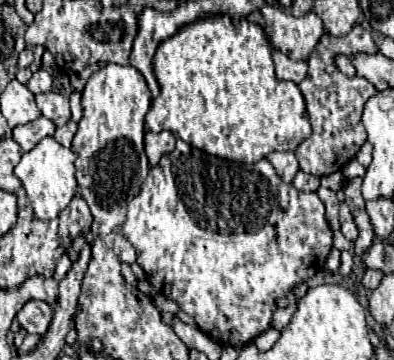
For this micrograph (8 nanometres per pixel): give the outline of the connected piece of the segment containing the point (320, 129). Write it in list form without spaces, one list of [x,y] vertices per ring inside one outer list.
[[[360,24],[352,28],[352,32],[344,38],[336,38],[326,34],[320,44],[316,46],[314,54],[308,60],[308,76],[298,84],[298,88],[304,94],[310,124],[312,124],[312,136],[304,140],[296,148],[296,158],[300,162],[300,170],[314,174],[314,176],[326,176],[332,172],[342,170],[342,166],[356,156],[360,146],[366,142],[366,130],[362,126],[360,110],[364,108],[364,102],[376,94],[376,88],[366,78],[348,78],[334,66],[336,54],[346,54],[352,58],[352,54],[368,52],[374,54],[378,46],[374,44],[368,30],[364,30]]]

